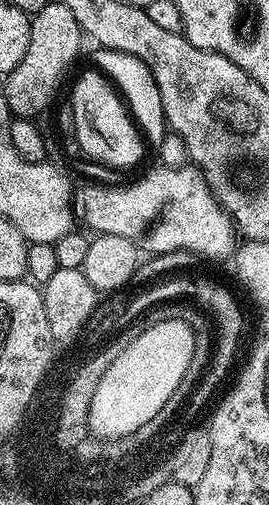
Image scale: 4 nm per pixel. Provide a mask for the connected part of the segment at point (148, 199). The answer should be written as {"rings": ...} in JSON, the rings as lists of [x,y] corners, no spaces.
{"rings":[[[192,165],[163,166],[130,186],[85,186],[75,194],[75,210],[90,231],[127,236],[150,255],[189,250],[202,258],[225,258],[236,251],[239,234],[228,210],[213,197],[201,170]]]}

